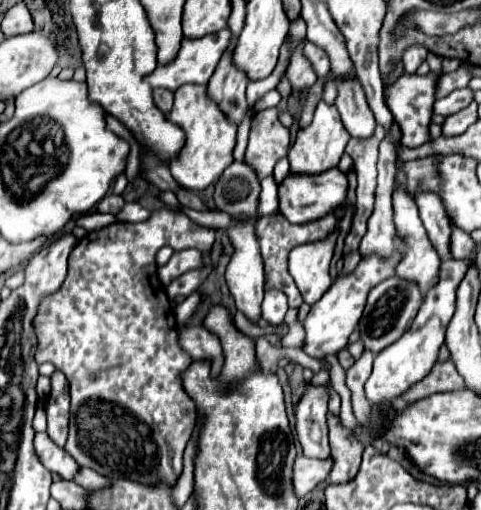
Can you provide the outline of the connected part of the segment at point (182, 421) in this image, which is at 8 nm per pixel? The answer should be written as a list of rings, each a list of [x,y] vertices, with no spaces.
[[[159,209],[153,211],[151,217],[143,223],[121,223],[115,221],[99,231],[91,231],[87,233],[73,249],[71,257],[69,257],[69,273],[65,283],[47,299],[43,299],[37,317],[35,317],[35,331],[37,331],[37,339],[39,339],[39,347],[35,353],[35,361],[37,363],[53,363],[59,371],[65,373],[67,381],[69,381],[69,391],[71,391],[71,417],[69,417],[69,437],[65,443],[65,449],[81,463],[81,467],[89,467],[105,477],[111,479],[131,479],[143,485],[153,485],[153,483],[175,483],[181,475],[183,469],[183,451],[187,441],[191,439],[191,433],[195,429],[195,403],[187,397],[187,393],[183,391],[183,385],[179,381],[179,373],[187,369],[187,365],[191,363],[191,359],[187,357],[187,353],[179,347],[177,341],[177,321],[175,321],[175,313],[171,309],[167,291],[163,287],[163,283],[157,277],[157,263],[155,263],[155,255],[161,247],[169,245],[175,251],[183,251],[183,249],[199,249],[201,253],[209,253],[211,245],[215,241],[215,233],[209,227],[197,225],[193,223],[185,213],[175,213],[169,209]]]

